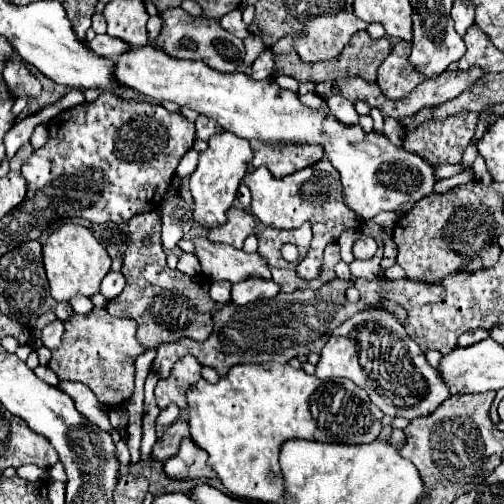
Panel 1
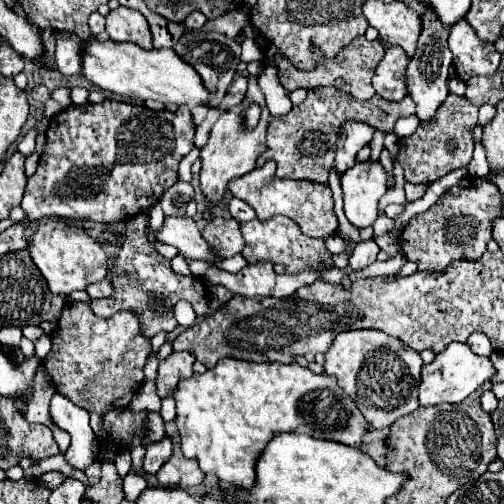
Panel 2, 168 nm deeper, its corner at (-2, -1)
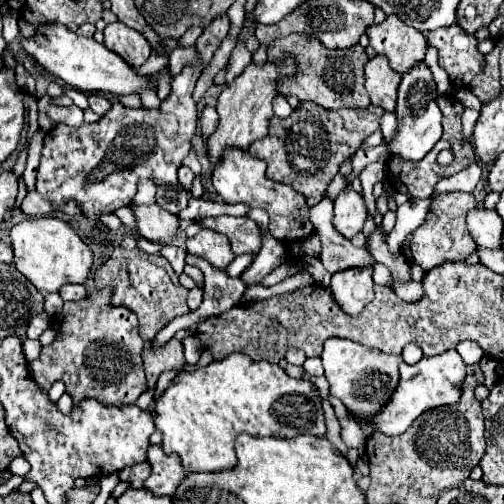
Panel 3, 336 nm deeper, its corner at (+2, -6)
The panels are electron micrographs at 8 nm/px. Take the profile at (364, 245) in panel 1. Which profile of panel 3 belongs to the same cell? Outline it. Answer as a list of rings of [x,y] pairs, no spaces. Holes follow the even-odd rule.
[[[342,270],[332,276],[328,286],[332,300],[342,312],[358,316],[368,302],[374,300],[372,270]]]

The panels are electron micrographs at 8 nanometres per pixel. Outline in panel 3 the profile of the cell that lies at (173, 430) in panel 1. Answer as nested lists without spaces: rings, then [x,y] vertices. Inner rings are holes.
[[[142,462],[136,466],[128,466],[128,470],[120,470],[118,478],[122,482],[128,482],[130,488],[142,488],[142,482],[144,478],[148,478],[148,474],[150,474],[150,466],[148,462]]]

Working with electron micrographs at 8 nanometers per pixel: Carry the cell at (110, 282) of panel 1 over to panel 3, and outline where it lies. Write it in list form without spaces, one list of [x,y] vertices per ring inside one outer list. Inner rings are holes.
[[[64,284],[58,290],[58,294],[60,294],[60,298],[64,302],[68,302],[68,300],[80,300],[80,298],[84,298],[86,296],[86,290],[84,290],[82,284]]]

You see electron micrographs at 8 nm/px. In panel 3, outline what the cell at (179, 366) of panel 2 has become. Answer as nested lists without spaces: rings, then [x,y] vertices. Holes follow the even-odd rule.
[[[172,338],[164,346],[158,346],[158,348],[154,348],[152,344],[146,344],[144,352],[142,352],[142,358],[144,358],[144,372],[146,372],[148,386],[154,388],[158,376],[164,370],[180,368],[184,364],[182,342],[176,340],[176,338]]]

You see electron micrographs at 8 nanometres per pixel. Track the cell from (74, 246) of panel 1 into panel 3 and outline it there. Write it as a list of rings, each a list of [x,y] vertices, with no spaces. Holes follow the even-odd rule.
[[[42,216],[28,218],[12,226],[10,242],[14,248],[16,268],[44,294],[58,292],[62,284],[84,284],[92,266],[90,248],[78,238],[78,234],[62,220]]]

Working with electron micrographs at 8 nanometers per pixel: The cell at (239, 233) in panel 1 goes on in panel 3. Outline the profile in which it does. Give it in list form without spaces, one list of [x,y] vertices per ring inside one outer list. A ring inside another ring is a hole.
[[[200,230],[194,238],[186,240],[186,250],[208,260],[214,268],[226,270],[228,264],[234,260],[234,254],[228,246],[228,240],[214,230]]]

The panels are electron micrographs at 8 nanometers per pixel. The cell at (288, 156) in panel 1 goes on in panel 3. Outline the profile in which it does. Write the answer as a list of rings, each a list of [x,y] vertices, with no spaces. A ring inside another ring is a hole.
[[[300,102],[288,118],[274,116],[270,120],[268,136],[252,142],[248,152],[268,164],[266,176],[270,180],[292,186],[306,198],[308,208],[312,208],[322,200],[326,186],[338,174],[340,164],[362,146],[368,134],[380,128],[382,114],[384,110],[378,106],[324,110],[312,102]]]

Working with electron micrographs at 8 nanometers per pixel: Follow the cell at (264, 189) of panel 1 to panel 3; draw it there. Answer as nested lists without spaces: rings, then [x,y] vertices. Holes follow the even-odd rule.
[[[238,148],[224,150],[220,164],[212,172],[212,186],[218,192],[220,200],[226,204],[244,202],[250,208],[266,210],[270,216],[270,234],[278,240],[294,242],[294,240],[306,238],[312,232],[312,226],[304,224],[308,220],[308,206],[304,202],[304,196],[296,194],[292,186],[266,178],[266,164],[260,158],[254,158],[244,150],[238,150]]]

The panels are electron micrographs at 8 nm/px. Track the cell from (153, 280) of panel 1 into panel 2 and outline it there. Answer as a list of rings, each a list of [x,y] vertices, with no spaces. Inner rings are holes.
[[[136,215],[126,221],[126,241],[112,267],[112,283],[116,285],[116,293],[108,299],[92,301],[90,305],[98,317],[112,317],[118,311],[134,311],[140,319],[140,329],[144,337],[150,339],[162,331],[172,333],[178,327],[178,321],[174,319],[174,305],[180,299],[192,303],[196,315],[204,317],[210,313],[208,307],[210,297],[200,277],[184,277],[172,271],[170,261],[162,257],[148,241],[148,233],[146,233],[148,223],[150,219],[146,215]]]

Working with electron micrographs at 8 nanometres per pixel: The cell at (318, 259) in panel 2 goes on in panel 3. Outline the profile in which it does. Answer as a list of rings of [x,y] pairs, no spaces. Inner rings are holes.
[[[218,216],[218,218],[198,218],[208,230],[220,232],[230,240],[232,252],[238,254],[256,254],[260,250],[260,228],[250,218],[234,218],[234,216]]]

